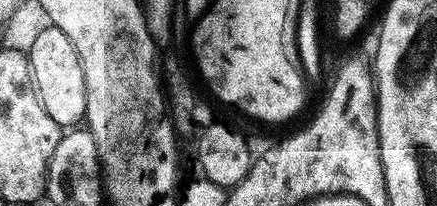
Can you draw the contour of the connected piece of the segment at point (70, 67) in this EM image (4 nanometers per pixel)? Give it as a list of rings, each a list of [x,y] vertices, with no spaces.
[[[50,25],[39,33],[27,50],[29,68],[36,85],[38,96],[61,128],[72,128],[84,122],[86,112],[86,80],[82,76],[82,60],[78,60],[78,52],[74,52],[74,44],[56,26]]]

